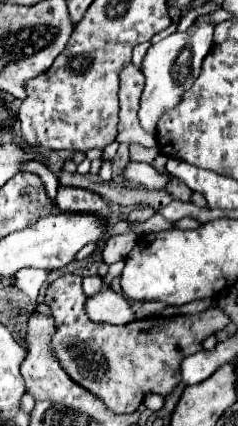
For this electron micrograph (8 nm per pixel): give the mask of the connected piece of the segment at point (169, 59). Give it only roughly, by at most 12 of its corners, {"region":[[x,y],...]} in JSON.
{"region":[[196,21],[148,49],[138,111],[156,135],[200,75],[216,23]]}

